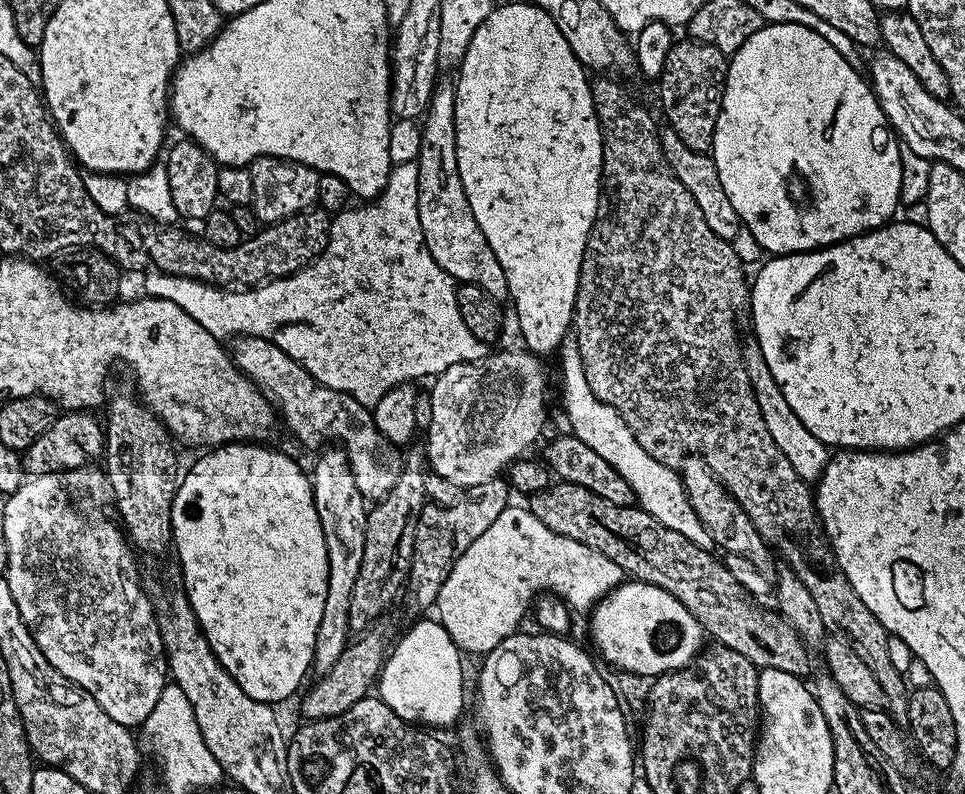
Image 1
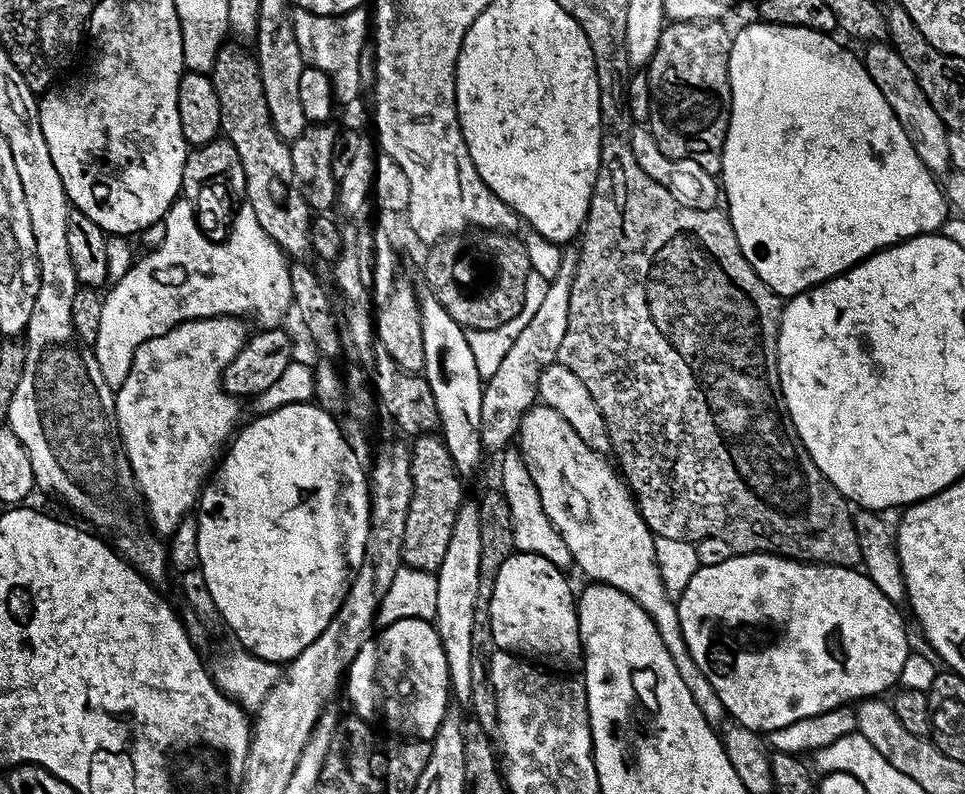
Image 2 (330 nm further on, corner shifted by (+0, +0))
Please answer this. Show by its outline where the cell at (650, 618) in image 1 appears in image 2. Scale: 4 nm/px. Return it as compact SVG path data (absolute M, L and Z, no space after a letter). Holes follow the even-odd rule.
M746 552L734 554L726 558L726 562L718 562L718 566L699 568L690 578L686 590L676 600L678 622L682 624L682 638L686 638L686 650L690 650L690 658L698 662L698 670L710 678L710 686L714 686L714 694L722 698L725 713L735 723L746 726L750 730L767 734L780 727L790 726L799 719L810 718L823 712L838 708L841 705L851 705L865 698L876 698L893 683L900 679L902 662L906 662L910 645L908 632L904 629L904 620L900 617L901 609L870 582L870 578L859 567L847 568L833 564L814 564L790 560L787 556L777 556L774 552Z

